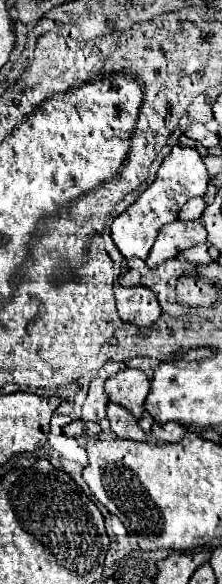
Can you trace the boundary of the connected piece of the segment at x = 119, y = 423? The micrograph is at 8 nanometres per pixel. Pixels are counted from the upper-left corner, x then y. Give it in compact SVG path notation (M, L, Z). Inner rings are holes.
M109 403L107 415L109 415L109 421L111 421L111 431L119 439L147 441L147 435L141 431L137 419L133 419L133 415L127 415L127 411L123 407L117 407L115 403Z

